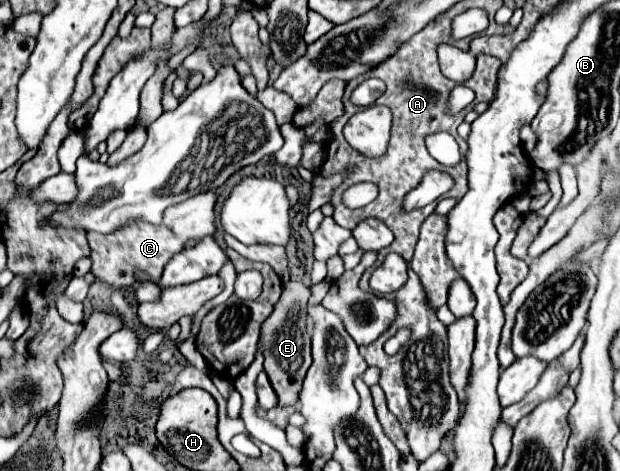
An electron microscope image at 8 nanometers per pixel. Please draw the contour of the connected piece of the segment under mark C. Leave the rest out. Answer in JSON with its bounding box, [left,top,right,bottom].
[87,192,217,288]

